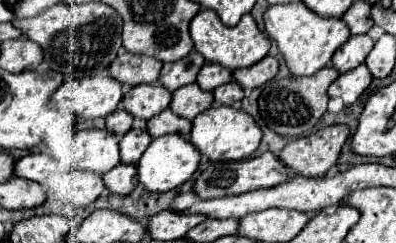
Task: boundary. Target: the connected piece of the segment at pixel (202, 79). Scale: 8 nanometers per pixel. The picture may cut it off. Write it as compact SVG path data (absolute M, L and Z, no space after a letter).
M205 63L205 67L201 67L201 71L197 75L197 85L203 91L213 91L215 87L225 85L229 81L231 81L231 71L221 65L215 65L215 63Z

